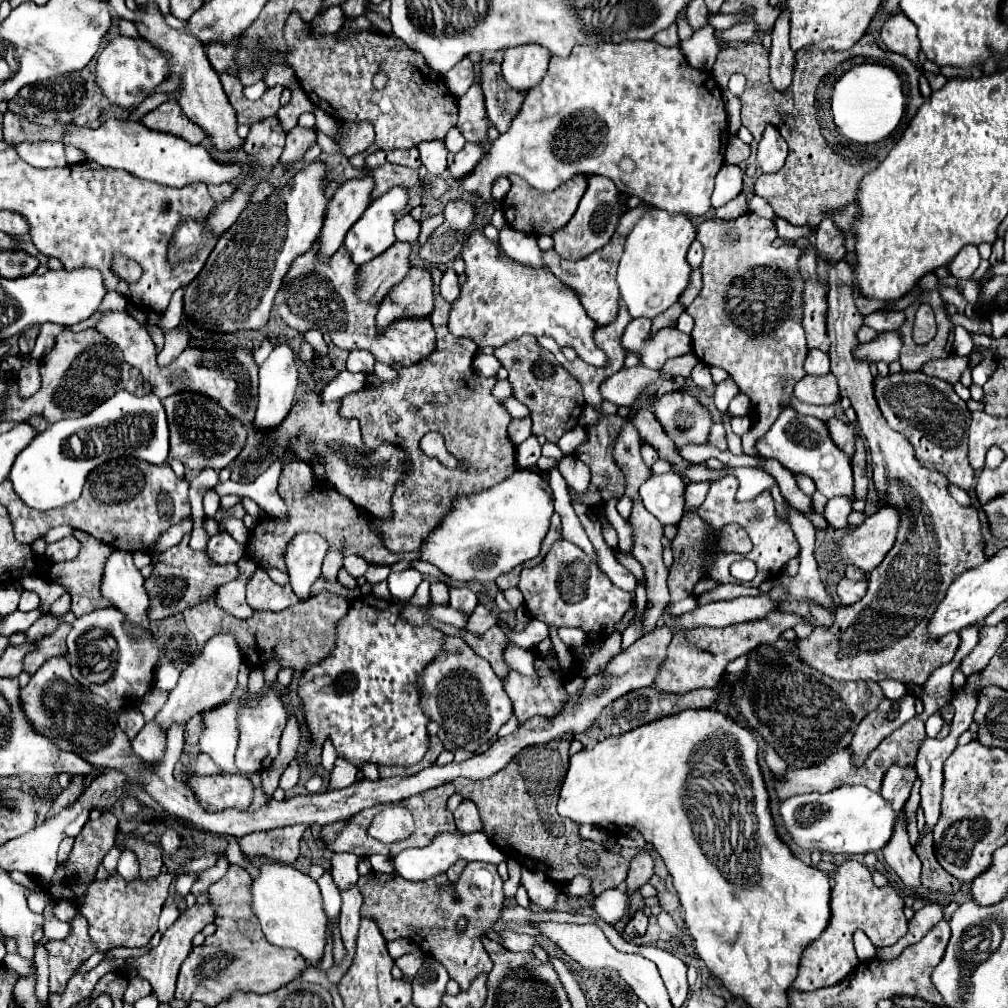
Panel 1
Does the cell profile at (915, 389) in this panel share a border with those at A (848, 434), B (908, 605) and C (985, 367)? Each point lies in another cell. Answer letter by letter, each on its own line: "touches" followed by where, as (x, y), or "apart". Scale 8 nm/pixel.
A: apart
B: touches (904, 435)
C: apart

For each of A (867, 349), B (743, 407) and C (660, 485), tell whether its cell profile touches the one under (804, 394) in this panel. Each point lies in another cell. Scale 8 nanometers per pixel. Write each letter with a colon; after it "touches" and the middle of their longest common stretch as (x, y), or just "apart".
A: apart
B: apart
C: apart

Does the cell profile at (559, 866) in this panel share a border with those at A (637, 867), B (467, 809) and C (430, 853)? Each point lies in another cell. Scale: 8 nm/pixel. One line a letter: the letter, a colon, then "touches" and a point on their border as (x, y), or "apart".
A: touches (627, 871)
B: touches (478, 812)
C: touches (494, 843)

